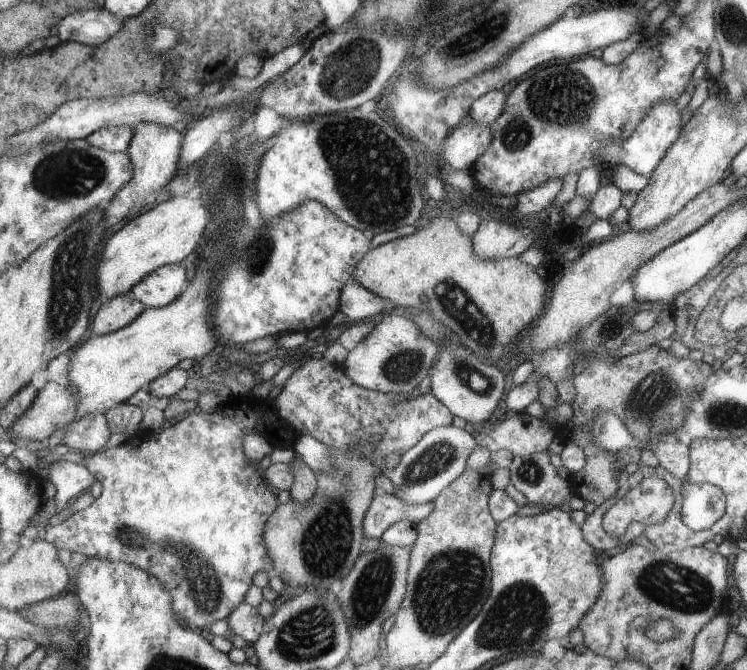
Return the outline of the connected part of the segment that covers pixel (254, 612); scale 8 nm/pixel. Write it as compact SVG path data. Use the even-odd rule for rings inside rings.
M243 602L227 620L235 635L239 635L247 644L254 646L263 635L266 619L260 610Z

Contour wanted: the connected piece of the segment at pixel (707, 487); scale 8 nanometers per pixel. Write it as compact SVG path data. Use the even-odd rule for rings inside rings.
M710 483L685 484L682 502L682 520L695 531L712 528L726 514L726 495Z

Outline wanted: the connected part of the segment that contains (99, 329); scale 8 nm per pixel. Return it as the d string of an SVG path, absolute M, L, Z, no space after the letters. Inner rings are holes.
M132 294L114 297L99 308L93 320L93 336L112 334L133 323L146 307L133 298Z

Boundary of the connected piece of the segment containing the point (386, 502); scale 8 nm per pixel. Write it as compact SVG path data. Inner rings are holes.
M391 494L377 495L365 514L365 541L381 539L385 530L389 530L395 522L404 518L417 526L419 521L426 519L434 511L435 503L429 501L425 504L411 506Z

